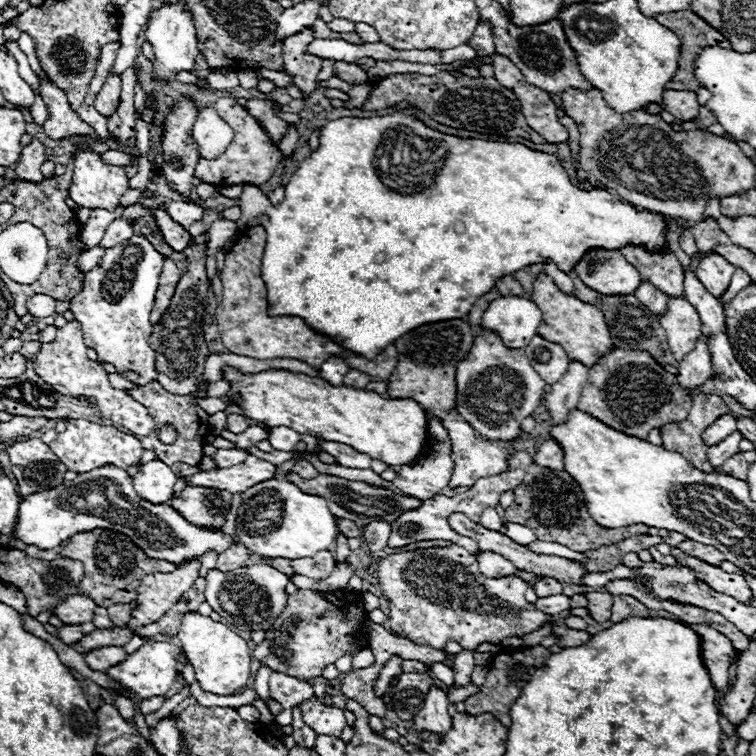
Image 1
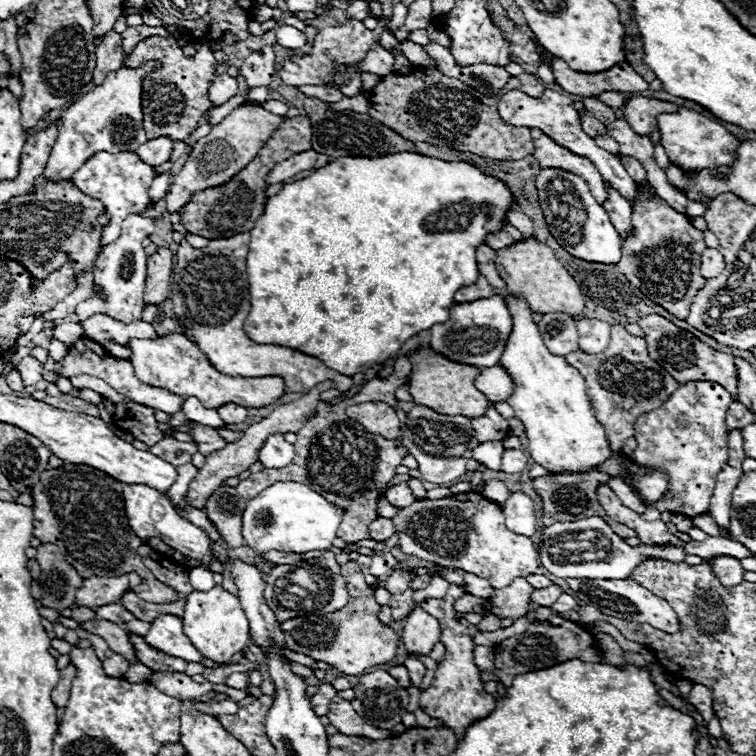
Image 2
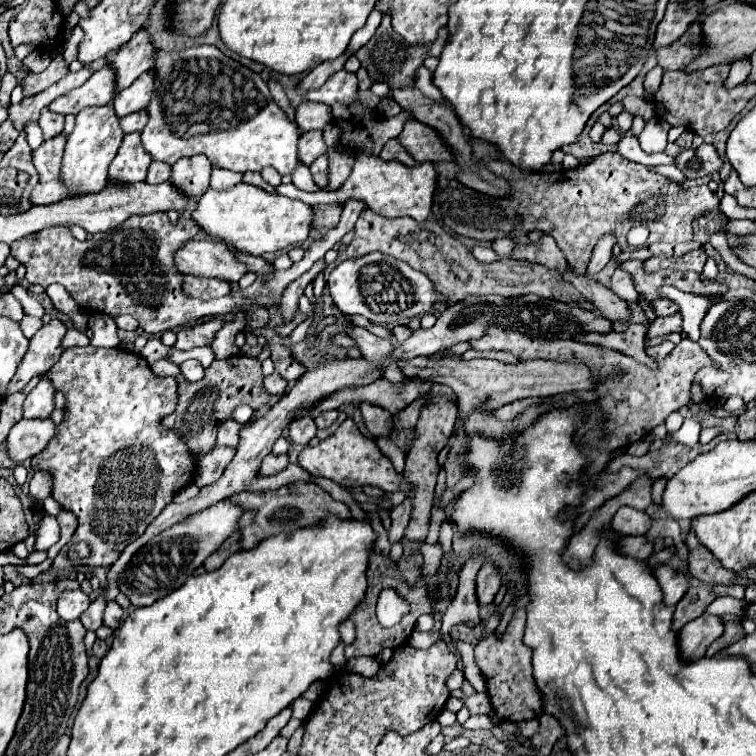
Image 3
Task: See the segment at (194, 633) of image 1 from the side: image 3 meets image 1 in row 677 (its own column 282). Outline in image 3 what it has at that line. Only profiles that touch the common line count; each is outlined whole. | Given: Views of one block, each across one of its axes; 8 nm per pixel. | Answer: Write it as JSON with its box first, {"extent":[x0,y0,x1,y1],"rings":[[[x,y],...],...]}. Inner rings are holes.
{"extent":[192,182,314,256],"rings":[[[240,182],[232,190],[206,190],[198,200],[198,208],[192,212],[192,220],[208,234],[234,244],[240,252],[262,256],[266,252],[302,246],[314,228],[314,208],[302,200],[268,194],[258,186]]]}

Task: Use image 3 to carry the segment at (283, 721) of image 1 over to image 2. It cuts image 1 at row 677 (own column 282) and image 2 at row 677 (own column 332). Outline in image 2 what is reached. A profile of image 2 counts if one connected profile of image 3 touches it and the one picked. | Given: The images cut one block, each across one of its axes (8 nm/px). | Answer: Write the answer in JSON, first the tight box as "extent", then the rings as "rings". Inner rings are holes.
{"extent":[224,672,248,690],"rings":[[[234,672],[230,674],[230,678],[224,682],[230,688],[238,688],[238,690],[246,690],[248,688],[248,676],[242,672]]]}

